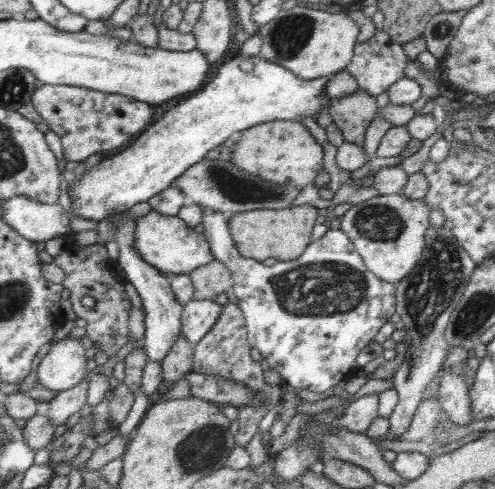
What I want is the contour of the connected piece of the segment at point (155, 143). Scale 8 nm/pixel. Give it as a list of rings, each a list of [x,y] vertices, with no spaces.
[[[238,54],[238,56],[231,59],[229,62],[222,64],[218,71],[218,74],[209,81],[204,89],[194,91],[188,97],[180,99],[179,102],[172,107],[172,109],[165,112],[162,117],[160,117],[156,122],[148,126],[148,129],[144,130],[142,134],[138,136],[138,138],[132,143],[132,145],[128,146],[125,150],[122,150],[118,154],[112,156],[111,158],[104,158],[100,161],[99,165],[93,167],[91,170],[84,172],[84,176],[81,180],[76,180],[75,183],[69,184],[70,189],[69,193],[71,198],[75,198],[75,202],[73,203],[74,212],[84,219],[94,220],[100,222],[104,219],[108,219],[109,216],[113,216],[115,212],[122,212],[129,210],[132,206],[135,206],[139,203],[147,202],[150,198],[153,198],[155,195],[161,194],[166,188],[169,188],[174,185],[177,179],[188,169],[190,166],[193,166],[197,162],[200,162],[210,150],[214,150],[217,146],[224,144],[230,136],[234,136],[235,133],[239,133],[243,130],[249,129],[251,126],[264,123],[266,121],[270,122],[273,120],[299,120],[302,116],[310,116],[312,118],[316,118],[317,113],[321,111],[322,108],[329,106],[329,99],[324,96],[324,85],[326,85],[326,81],[328,81],[330,77],[320,77],[314,78],[312,80],[306,80],[303,78],[298,78],[296,74],[290,72],[290,70],[286,70],[284,66],[280,66],[278,64],[274,64],[274,62],[270,62],[268,60],[264,60],[260,58],[259,55],[256,56],[246,56],[242,54]]]

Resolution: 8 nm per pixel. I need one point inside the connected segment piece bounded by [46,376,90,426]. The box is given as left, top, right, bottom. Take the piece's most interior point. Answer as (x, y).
(64, 404)

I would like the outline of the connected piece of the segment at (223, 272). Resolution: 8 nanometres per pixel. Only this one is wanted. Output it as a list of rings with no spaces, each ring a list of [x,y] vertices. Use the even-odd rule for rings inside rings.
[[[219,260],[198,266],[189,277],[194,287],[193,299],[196,300],[214,299],[232,288],[231,272]]]

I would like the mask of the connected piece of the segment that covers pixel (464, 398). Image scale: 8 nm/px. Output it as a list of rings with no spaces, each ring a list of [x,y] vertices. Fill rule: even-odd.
[[[446,372],[440,378],[437,401],[456,427],[466,428],[472,424],[472,403],[468,395],[468,386],[464,376],[456,372]]]

